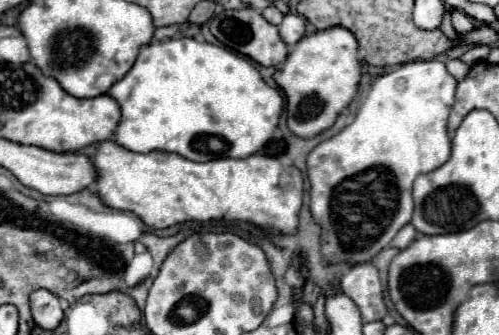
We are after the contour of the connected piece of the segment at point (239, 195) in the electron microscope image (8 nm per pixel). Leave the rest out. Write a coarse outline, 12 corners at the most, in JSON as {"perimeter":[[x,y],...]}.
{"perimeter":[[97,143],[97,195],[163,229],[295,233],[297,167]]}

